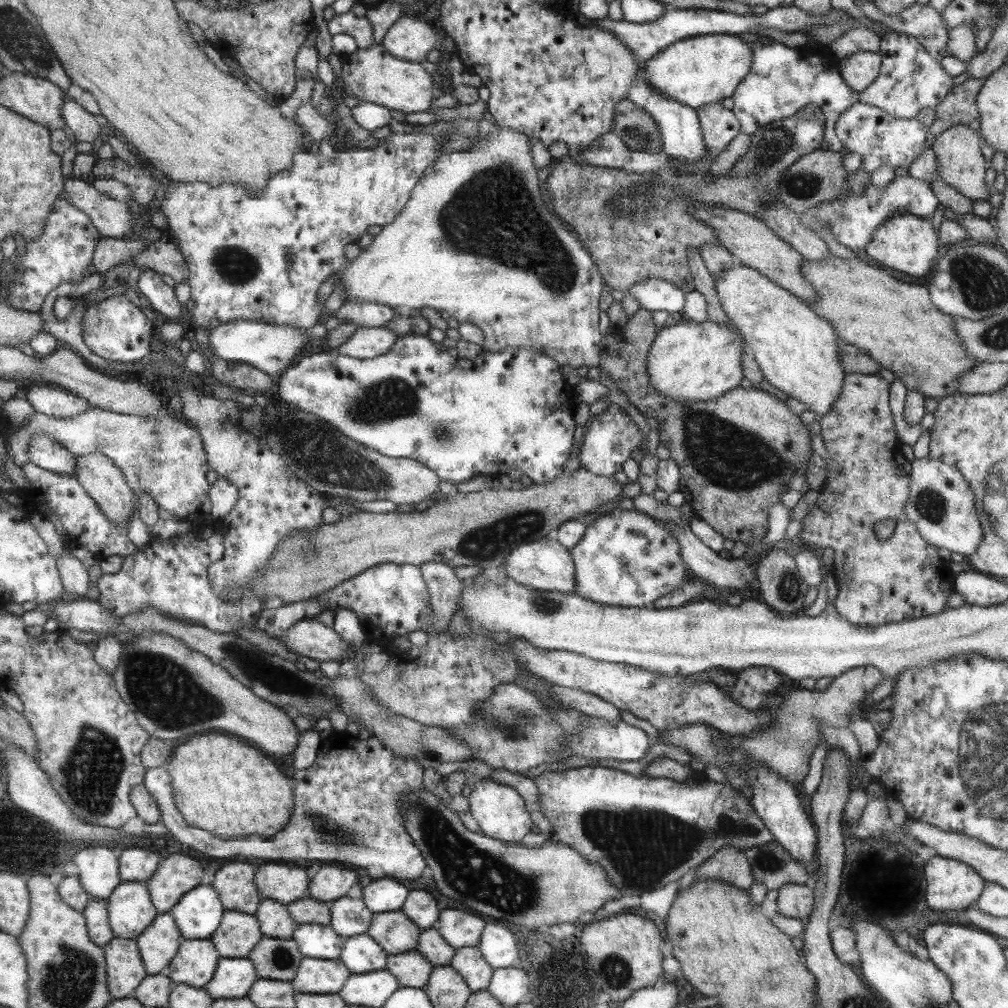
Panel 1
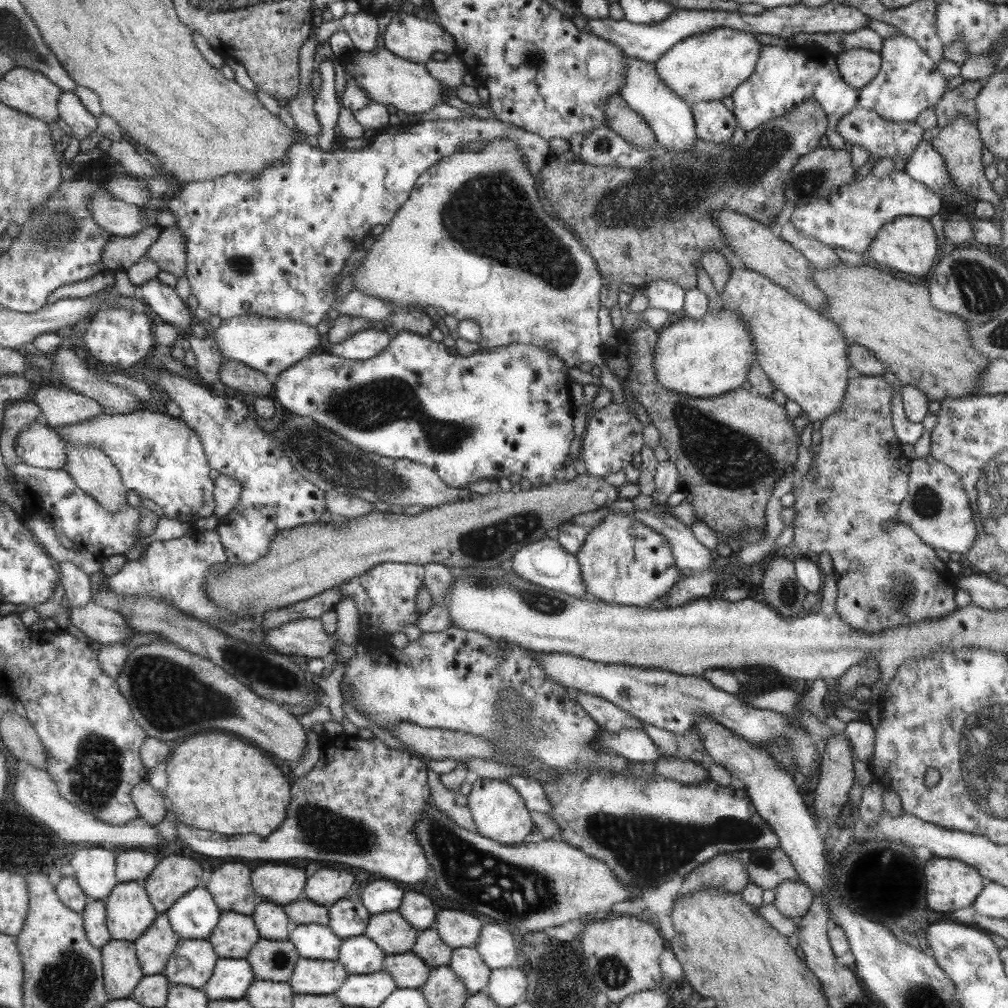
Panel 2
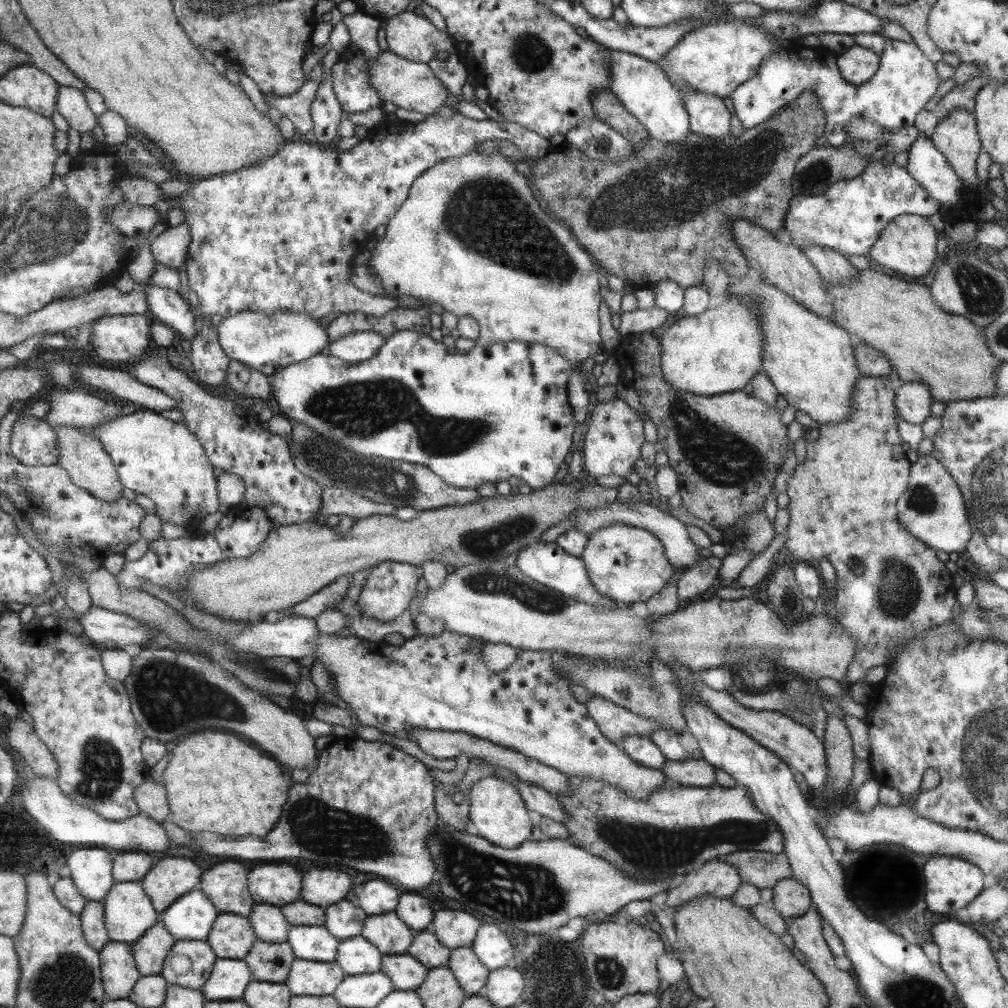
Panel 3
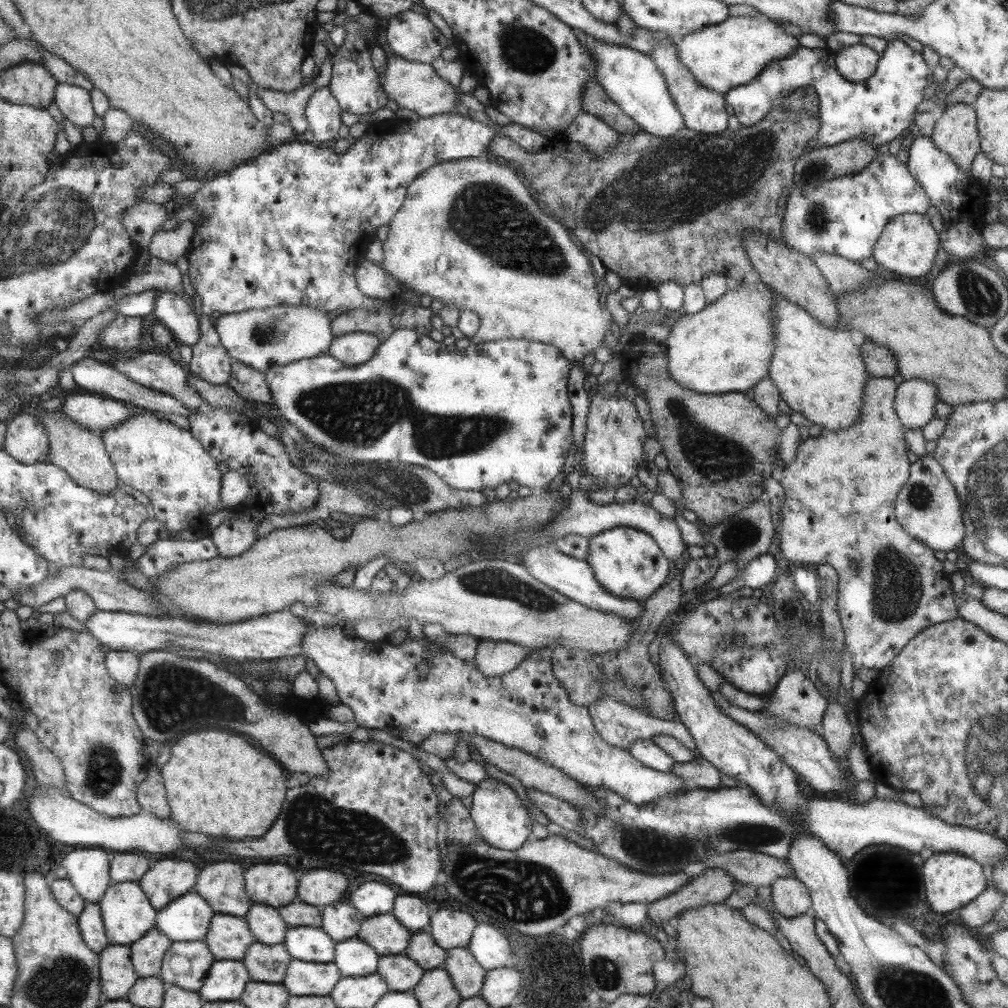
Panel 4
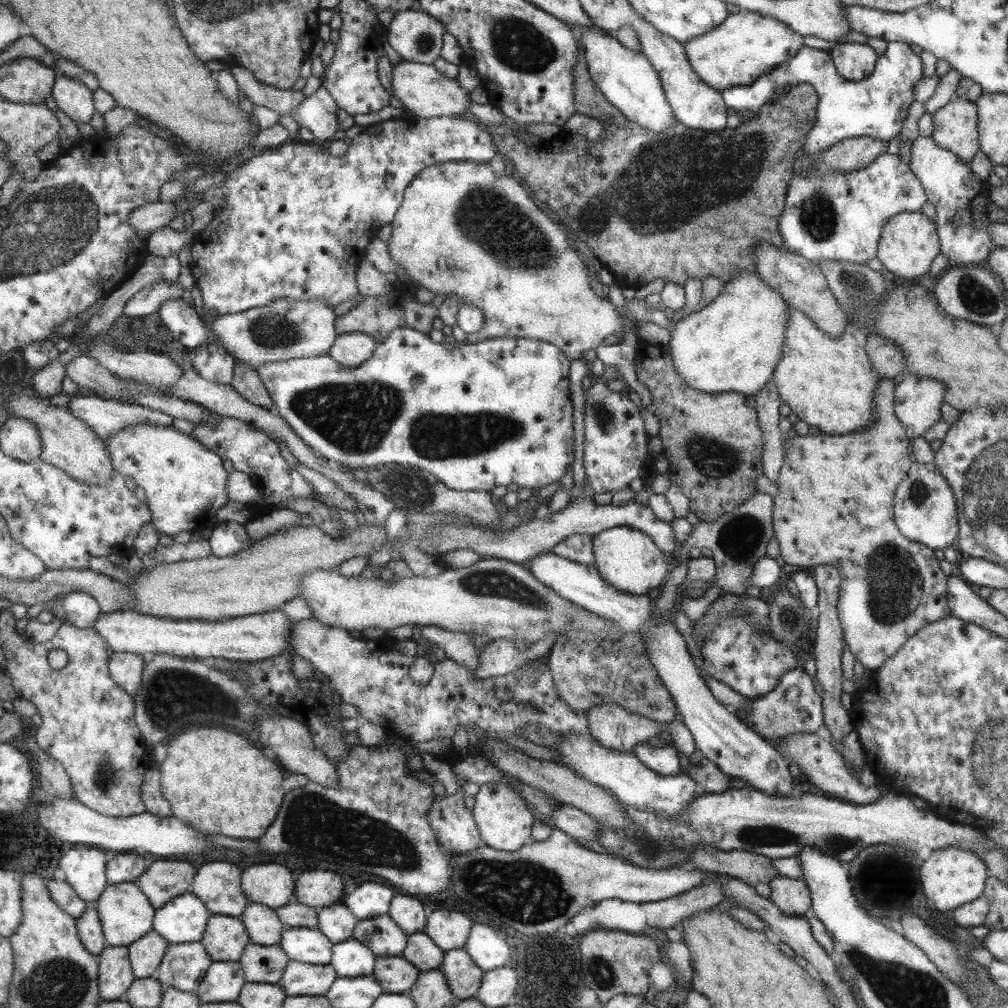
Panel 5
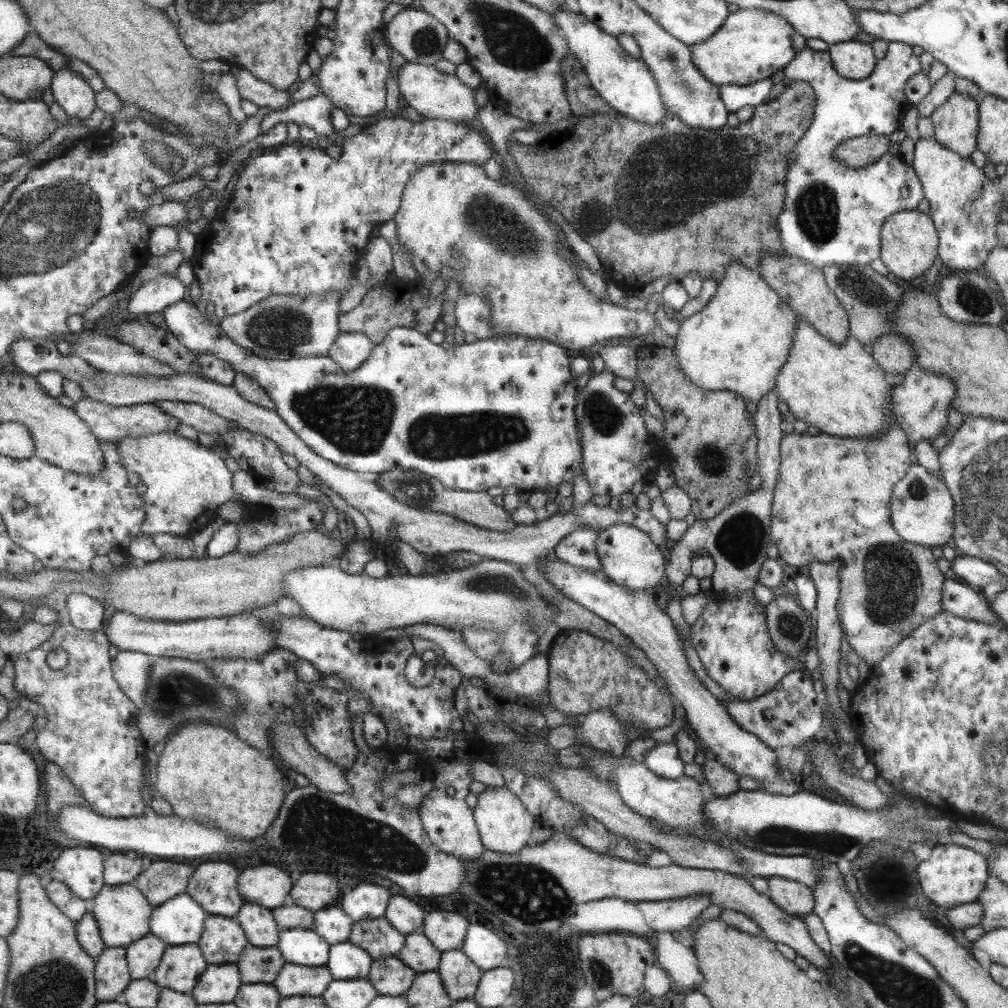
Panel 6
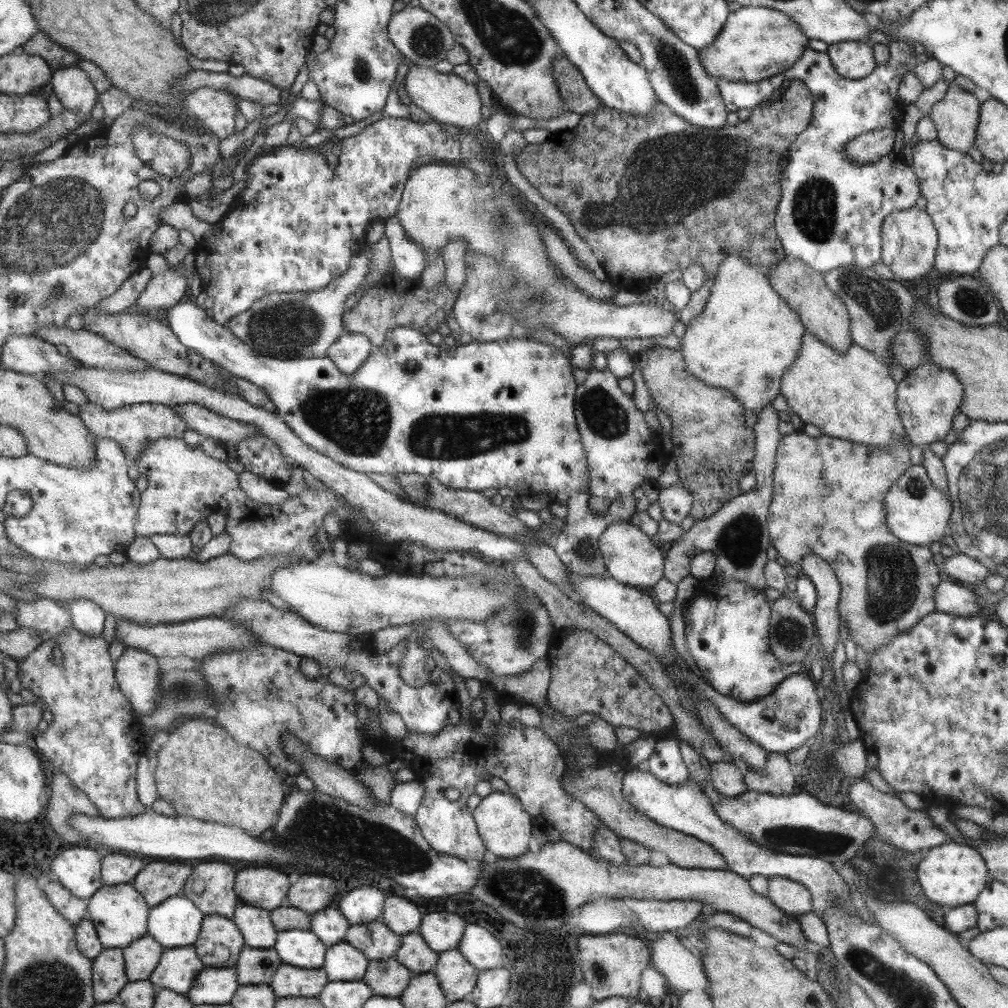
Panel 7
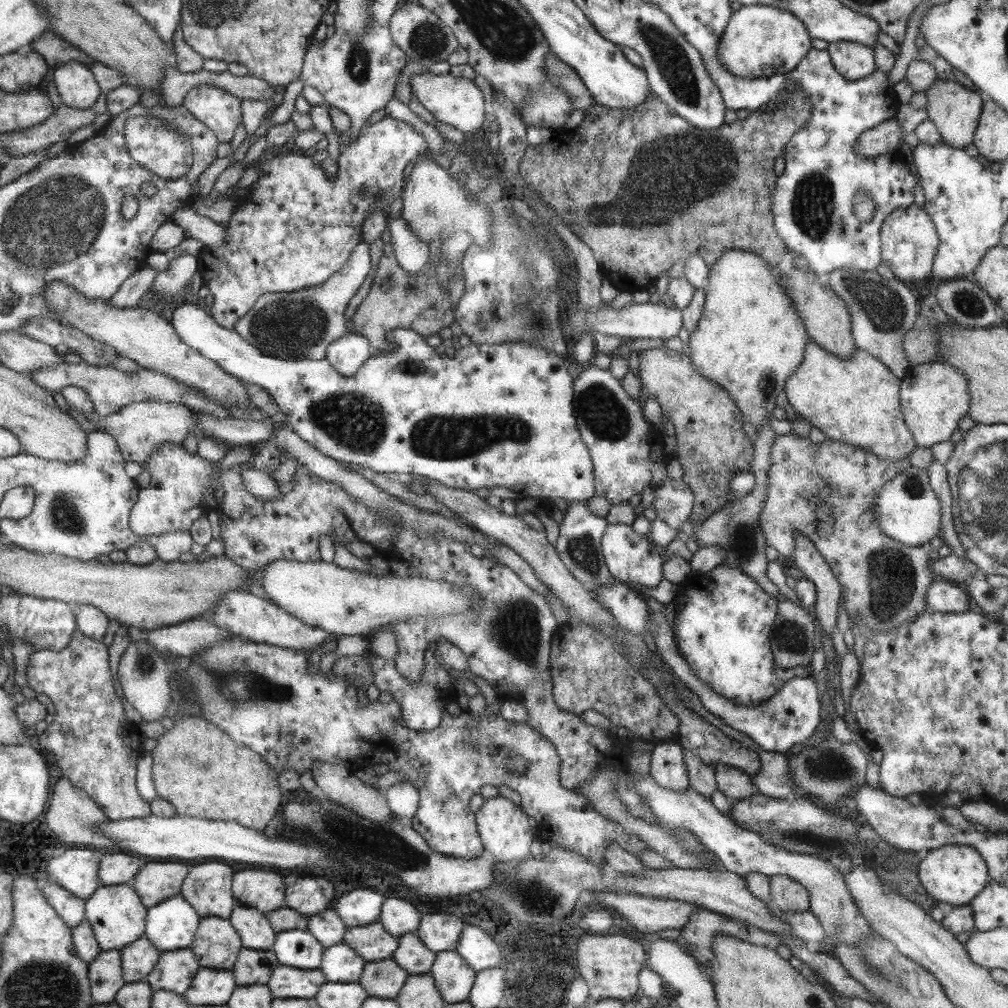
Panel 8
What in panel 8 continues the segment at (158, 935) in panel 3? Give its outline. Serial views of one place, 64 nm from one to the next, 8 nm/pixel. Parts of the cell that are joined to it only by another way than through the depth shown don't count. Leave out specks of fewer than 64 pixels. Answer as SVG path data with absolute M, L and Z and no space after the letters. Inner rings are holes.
M145 936L123 950L125 976L128 982L140 982L153 972L162 958L162 951Z

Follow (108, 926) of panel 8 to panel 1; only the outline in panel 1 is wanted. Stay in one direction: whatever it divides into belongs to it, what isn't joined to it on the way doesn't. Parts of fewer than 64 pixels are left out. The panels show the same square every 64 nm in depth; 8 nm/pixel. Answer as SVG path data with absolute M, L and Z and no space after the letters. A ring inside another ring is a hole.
M124 882L110 898L112 928L118 938L136 939L158 916L148 885Z

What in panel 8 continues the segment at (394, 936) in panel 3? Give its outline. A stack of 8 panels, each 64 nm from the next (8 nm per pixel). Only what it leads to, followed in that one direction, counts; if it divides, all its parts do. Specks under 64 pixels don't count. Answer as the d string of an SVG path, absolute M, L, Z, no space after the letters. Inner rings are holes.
M381 922L347 928L343 943L353 947L367 964L393 958L400 948L399 940L393 938Z

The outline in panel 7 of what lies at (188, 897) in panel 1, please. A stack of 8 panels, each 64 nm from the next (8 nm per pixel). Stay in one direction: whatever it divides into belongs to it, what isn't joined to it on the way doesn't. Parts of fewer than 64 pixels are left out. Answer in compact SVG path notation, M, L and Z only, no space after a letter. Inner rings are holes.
M173 896L150 908L149 932L165 949L191 946L200 940L205 914L186 896Z

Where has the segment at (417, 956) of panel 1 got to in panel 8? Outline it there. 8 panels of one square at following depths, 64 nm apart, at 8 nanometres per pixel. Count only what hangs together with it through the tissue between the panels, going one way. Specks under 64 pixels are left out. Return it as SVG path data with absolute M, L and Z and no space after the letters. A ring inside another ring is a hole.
M390 958L366 964L360 983L369 992L369 997L396 1000L409 975L409 971Z

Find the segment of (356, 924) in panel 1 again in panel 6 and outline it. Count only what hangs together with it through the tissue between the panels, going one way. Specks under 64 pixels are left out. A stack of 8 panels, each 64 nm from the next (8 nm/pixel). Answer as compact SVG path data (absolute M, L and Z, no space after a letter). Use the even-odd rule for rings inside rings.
M340 906L326 907L315 912L316 924L312 930L317 931L330 944L349 941L354 920Z

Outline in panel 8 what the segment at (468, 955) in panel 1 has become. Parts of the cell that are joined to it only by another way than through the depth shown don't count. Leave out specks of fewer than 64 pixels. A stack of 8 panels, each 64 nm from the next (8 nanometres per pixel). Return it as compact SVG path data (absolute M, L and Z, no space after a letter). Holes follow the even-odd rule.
M457 951L437 953L429 974L436 980L446 1004L468 1000L477 980L477 971Z

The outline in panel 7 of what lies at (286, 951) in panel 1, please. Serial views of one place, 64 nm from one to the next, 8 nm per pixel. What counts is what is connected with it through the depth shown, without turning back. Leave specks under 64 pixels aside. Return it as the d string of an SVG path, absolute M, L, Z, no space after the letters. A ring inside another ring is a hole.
M246 944L237 962L237 978L240 985L270 984L282 960L274 948L250 948Z

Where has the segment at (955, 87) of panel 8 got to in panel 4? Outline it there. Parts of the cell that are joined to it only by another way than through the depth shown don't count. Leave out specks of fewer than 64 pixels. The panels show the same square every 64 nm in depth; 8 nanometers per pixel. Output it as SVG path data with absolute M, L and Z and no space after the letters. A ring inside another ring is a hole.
M950 103L929 137L936 148L948 153L950 159L970 175L972 162L980 152L978 131L974 108L966 103Z

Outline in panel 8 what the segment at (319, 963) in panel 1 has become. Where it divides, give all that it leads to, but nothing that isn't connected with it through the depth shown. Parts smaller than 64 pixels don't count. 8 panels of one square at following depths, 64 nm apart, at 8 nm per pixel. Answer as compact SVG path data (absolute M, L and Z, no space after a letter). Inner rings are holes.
M278 965L266 986L274 986L271 988L274 998L312 998L327 981L325 972L320 969L300 970Z

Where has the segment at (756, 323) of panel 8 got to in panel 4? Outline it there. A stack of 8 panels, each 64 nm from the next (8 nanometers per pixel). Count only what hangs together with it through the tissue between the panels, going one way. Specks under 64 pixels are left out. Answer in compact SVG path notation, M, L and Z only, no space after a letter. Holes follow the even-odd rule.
M762 280L740 281L734 290L708 304L697 314L687 314L672 325L664 343L672 377L700 394L746 393L769 376L774 354L777 293Z

